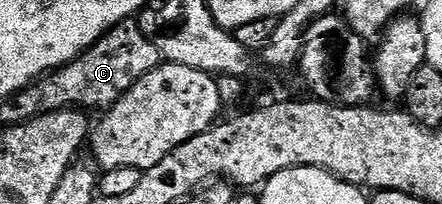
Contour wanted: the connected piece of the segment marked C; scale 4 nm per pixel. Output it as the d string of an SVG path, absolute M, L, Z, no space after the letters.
M129 19L108 29L96 42L77 57L36 78L31 84L21 89L21 122L41 117L44 113L53 113L59 109L79 109L81 111L107 111L142 75L149 73L161 64L162 58L158 47L146 39L140 29L139 20Z

